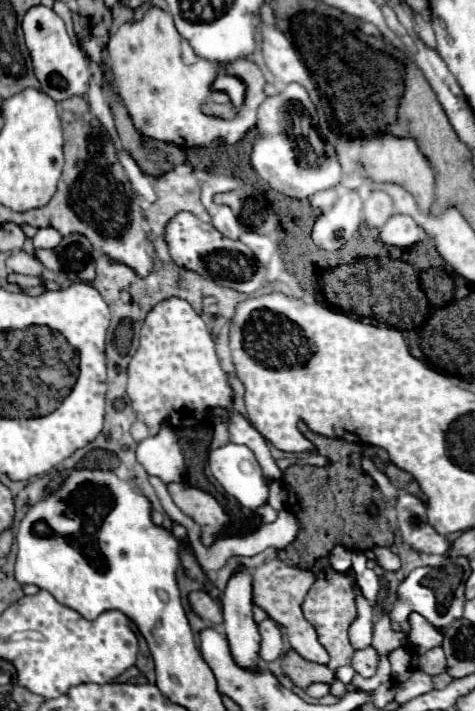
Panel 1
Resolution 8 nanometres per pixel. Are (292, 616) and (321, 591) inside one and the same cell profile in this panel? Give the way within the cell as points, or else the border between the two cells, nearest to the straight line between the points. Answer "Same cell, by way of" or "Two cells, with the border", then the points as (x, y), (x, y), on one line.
Two cells, with the border (317, 580), (308, 591), (302, 603), (302, 613), (306, 621), (316, 630), (318, 641), (324, 646), (324, 649), (326, 649), (330, 656)

